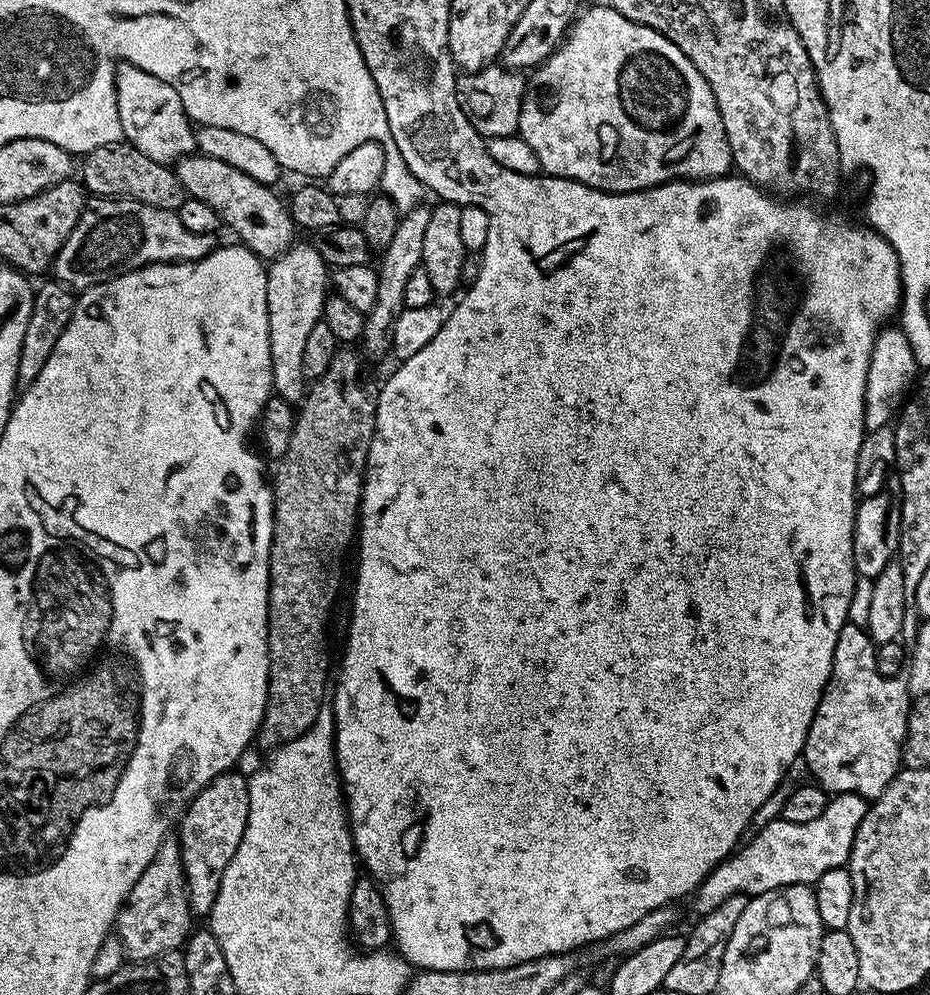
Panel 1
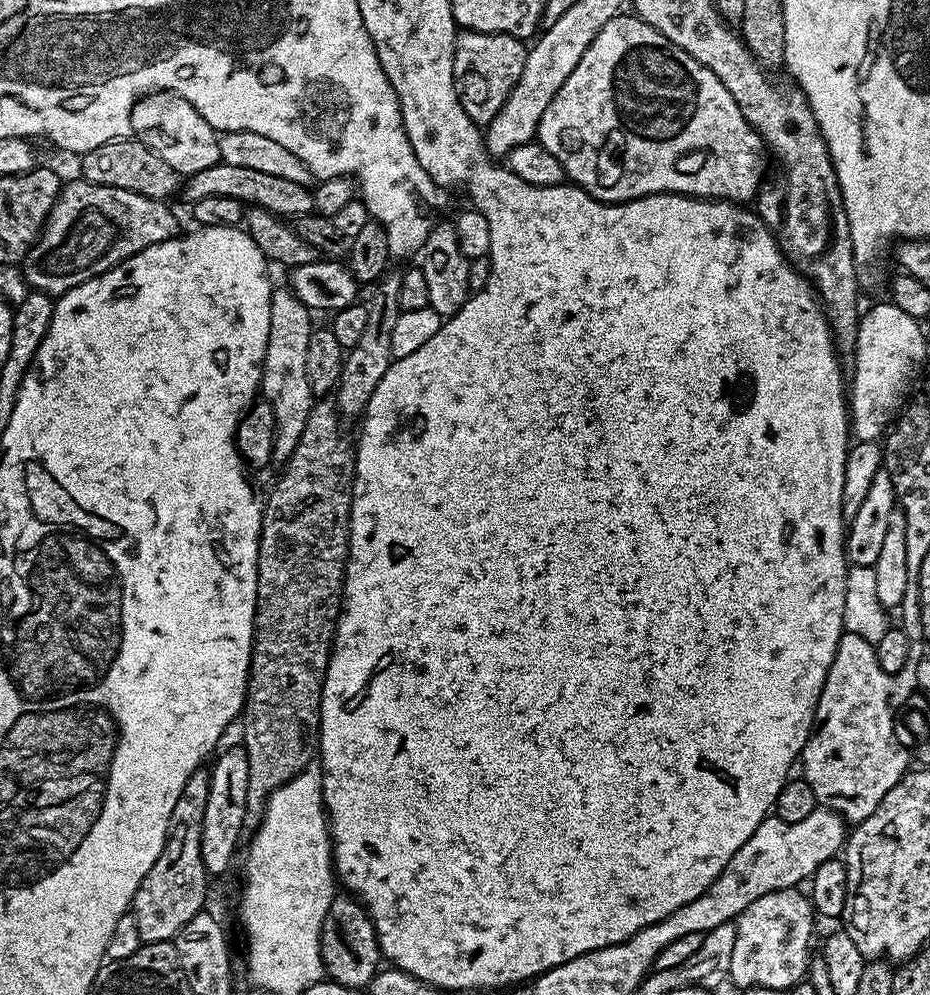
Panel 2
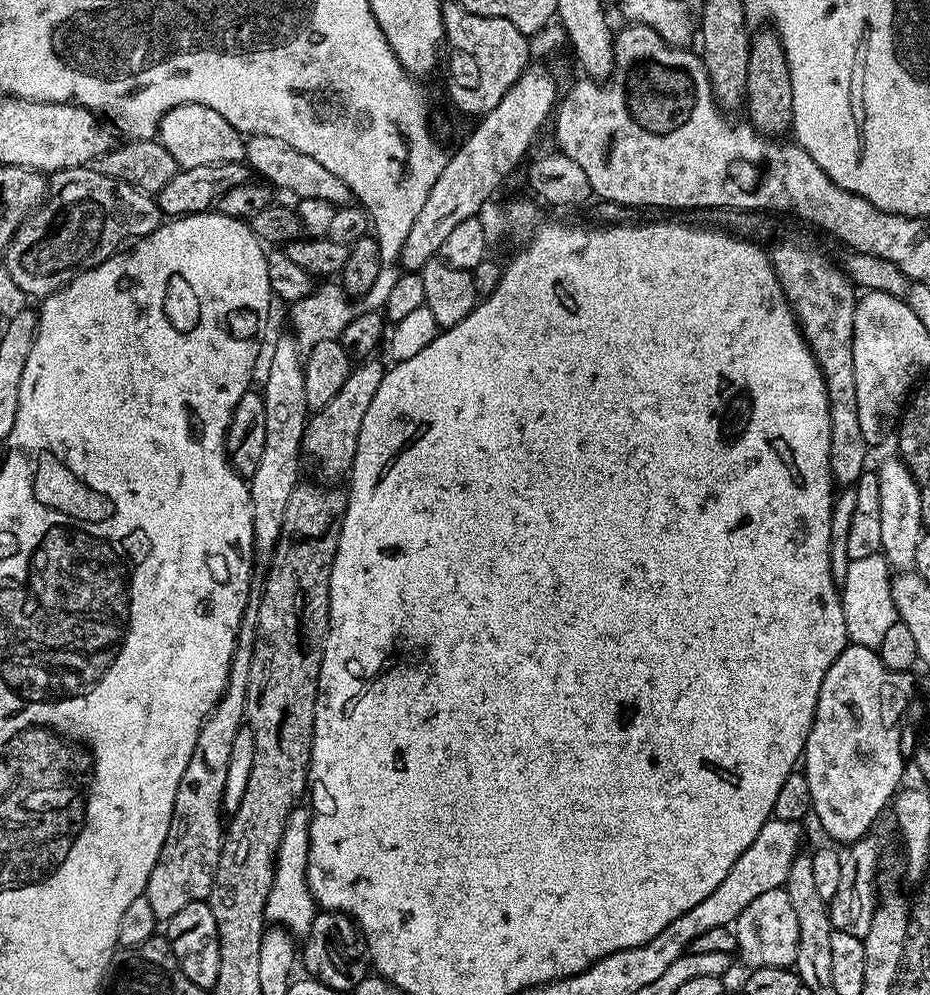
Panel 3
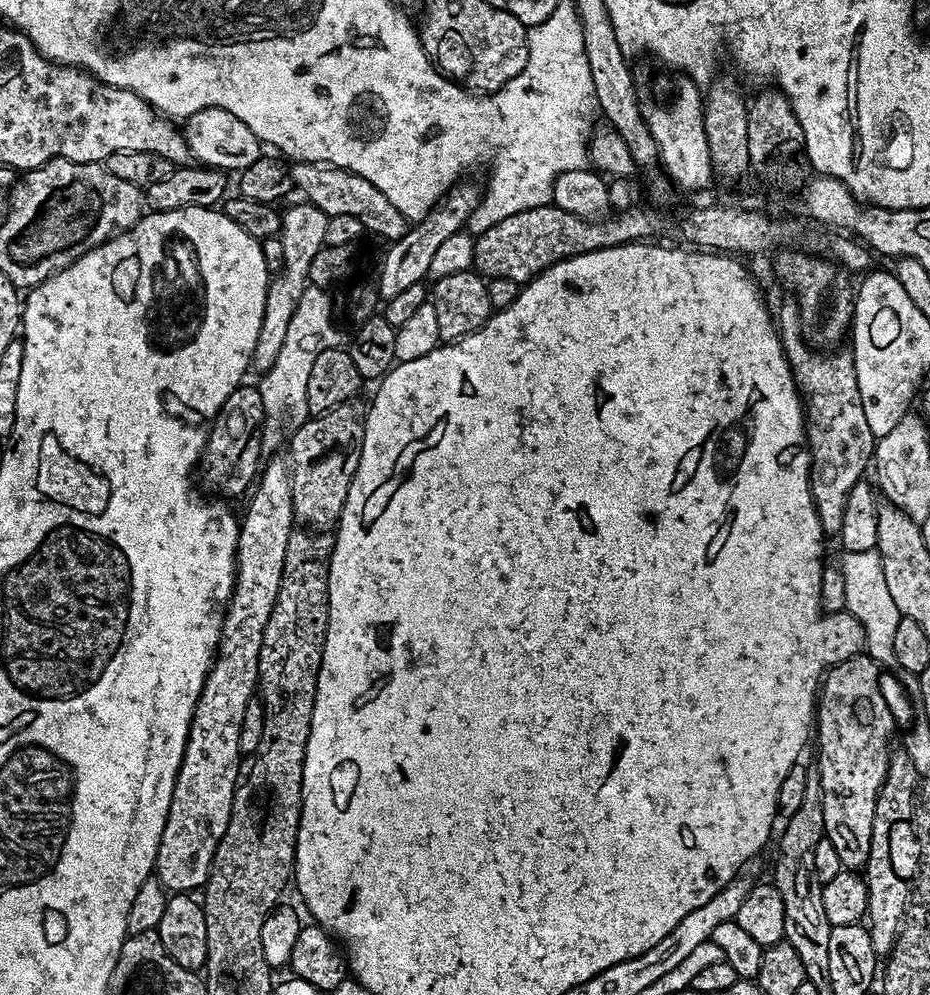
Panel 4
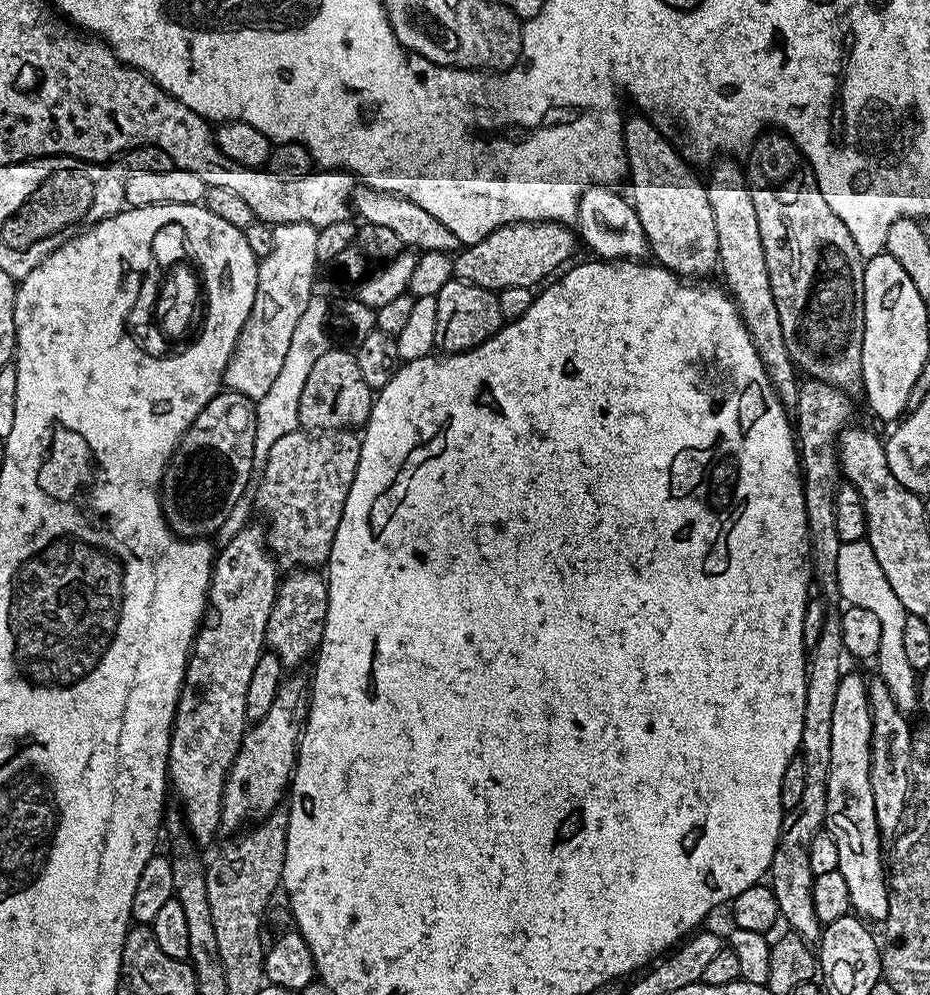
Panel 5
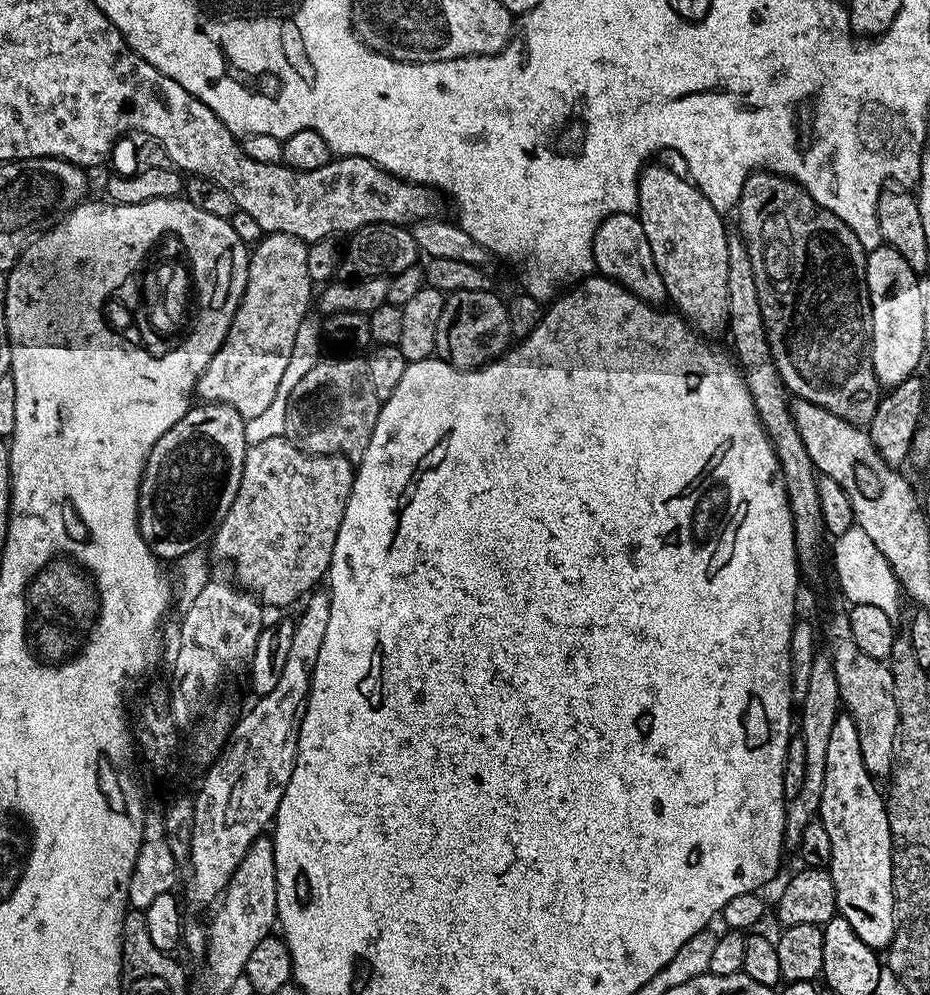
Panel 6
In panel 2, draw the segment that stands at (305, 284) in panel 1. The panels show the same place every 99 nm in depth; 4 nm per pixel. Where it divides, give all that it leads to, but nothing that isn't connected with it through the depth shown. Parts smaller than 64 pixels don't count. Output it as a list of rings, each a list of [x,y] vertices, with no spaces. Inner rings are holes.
[[[281,286],[273,291],[270,302],[270,334],[260,375],[260,392],[262,399],[270,402],[270,410],[274,410],[276,429],[272,458],[276,462],[288,460],[290,454],[294,454],[294,446],[298,446],[298,438],[302,438],[302,430],[306,430],[306,418],[310,418],[314,403],[310,378],[306,378],[306,353],[314,327],[312,319],[313,313],[298,300],[291,288]]]

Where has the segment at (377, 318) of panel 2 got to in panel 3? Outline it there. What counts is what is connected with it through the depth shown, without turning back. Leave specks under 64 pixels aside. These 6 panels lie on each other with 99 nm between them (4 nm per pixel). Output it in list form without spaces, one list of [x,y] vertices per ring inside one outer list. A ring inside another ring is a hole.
[[[376,358],[357,363],[332,401],[311,413],[304,432],[302,452],[320,467],[325,481],[336,482],[343,472],[344,475],[351,473],[354,454],[358,450],[358,433],[362,430],[362,421],[366,419],[366,410],[370,410],[370,402],[374,402],[374,394],[378,394],[378,386],[382,386],[385,371],[385,365],[380,365]]]

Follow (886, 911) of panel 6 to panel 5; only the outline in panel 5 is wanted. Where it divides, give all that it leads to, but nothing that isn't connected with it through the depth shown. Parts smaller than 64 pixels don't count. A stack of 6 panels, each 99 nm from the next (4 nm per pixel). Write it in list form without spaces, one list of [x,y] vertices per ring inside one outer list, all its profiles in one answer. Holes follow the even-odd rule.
[[[845,671],[834,698],[834,723],[830,729],[830,774],[826,786],[826,830],[838,846],[838,866],[850,894],[851,911],[865,921],[888,918],[889,881],[880,853],[882,837],[874,814],[874,794],[870,794],[870,702],[865,677]]]

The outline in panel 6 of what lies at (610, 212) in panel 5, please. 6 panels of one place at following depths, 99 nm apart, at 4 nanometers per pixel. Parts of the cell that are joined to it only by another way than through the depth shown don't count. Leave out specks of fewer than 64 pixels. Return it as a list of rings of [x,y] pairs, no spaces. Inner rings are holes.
[[[627,212],[606,217],[594,234],[592,249],[599,275],[615,280],[647,304],[660,306],[668,300],[662,274],[658,274],[658,265],[654,263],[654,253],[650,251],[650,241],[646,238],[646,230],[642,230],[639,215]]]

